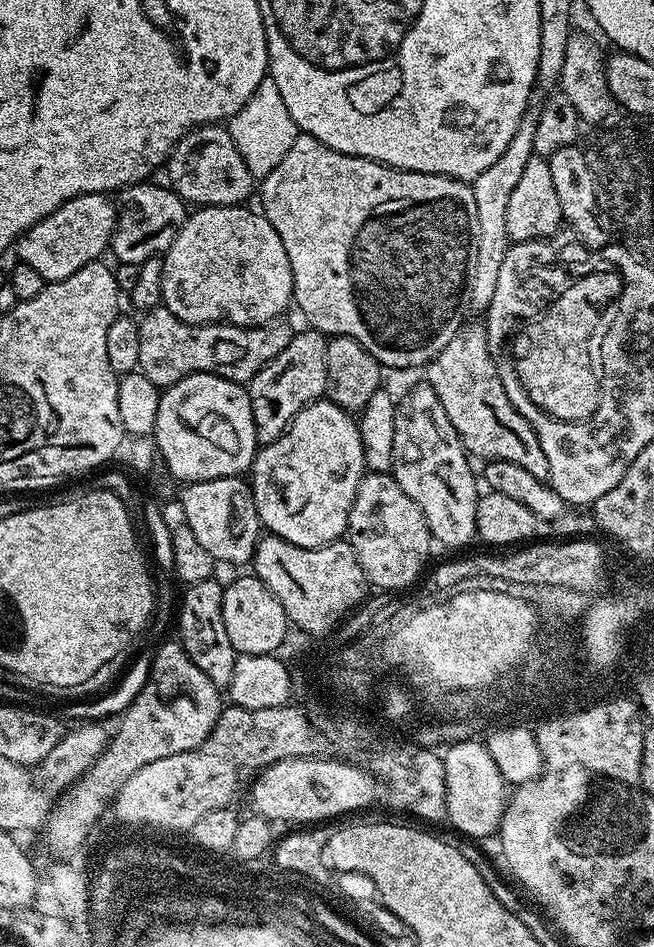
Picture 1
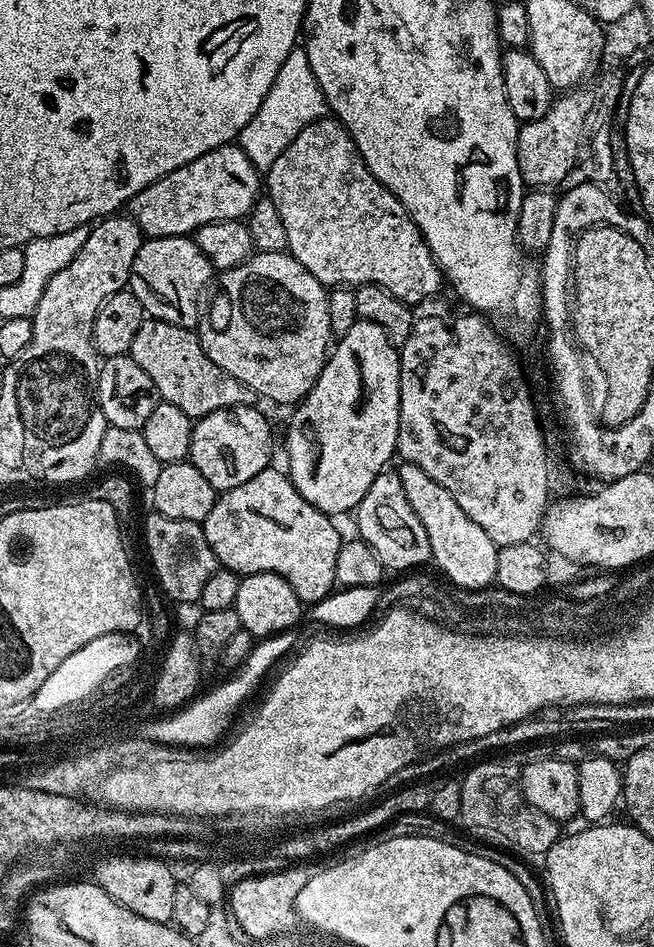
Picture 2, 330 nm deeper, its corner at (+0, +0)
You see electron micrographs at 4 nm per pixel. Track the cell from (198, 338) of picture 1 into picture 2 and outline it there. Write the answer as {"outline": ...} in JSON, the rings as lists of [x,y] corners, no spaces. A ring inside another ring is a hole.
{"outline":[[[145,319],[138,334],[134,334],[130,355],[138,366],[142,366],[142,370],[146,370],[146,374],[150,374],[150,382],[154,382],[161,401],[178,406],[178,410],[187,416],[199,418],[214,410],[257,403],[256,392],[250,390],[246,382],[238,382],[238,378],[226,374],[222,366],[210,362],[202,350],[199,335],[193,329]]]}

